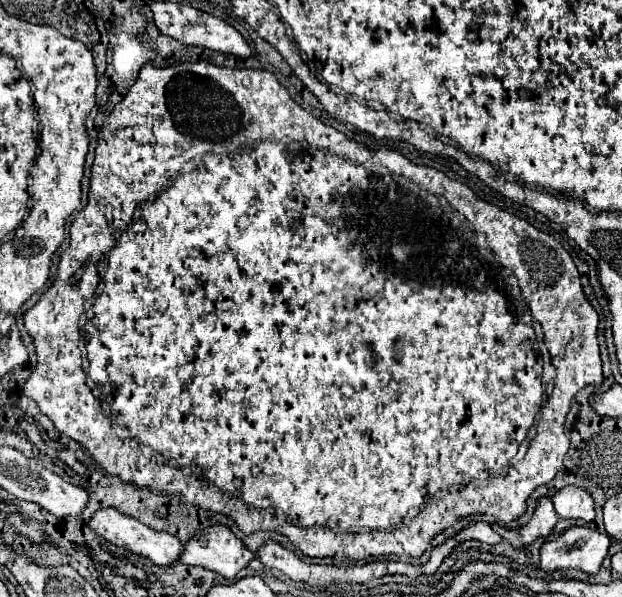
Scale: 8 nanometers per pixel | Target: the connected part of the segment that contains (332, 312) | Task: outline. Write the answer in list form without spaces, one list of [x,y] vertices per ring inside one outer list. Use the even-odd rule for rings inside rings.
[[[184,62],[184,64],[166,66],[166,68],[156,68],[156,66],[144,64],[142,70],[140,70],[140,76],[138,76],[138,80],[136,80],[136,84],[130,88],[130,92],[126,94],[126,98],[124,98],[124,100],[112,110],[112,114],[104,120],[104,128],[102,128],[100,138],[98,138],[96,158],[94,158],[94,164],[92,164],[90,190],[88,190],[88,192],[90,192],[90,200],[88,200],[86,208],[84,208],[80,214],[76,214],[76,218],[74,218],[72,224],[70,224],[70,246],[68,246],[68,250],[66,250],[66,252],[62,254],[62,258],[60,258],[60,264],[58,264],[58,278],[56,278],[56,282],[52,284],[52,288],[48,288],[48,290],[42,294],[42,298],[38,300],[38,304],[32,306],[32,308],[30,308],[28,312],[24,312],[24,316],[22,316],[24,326],[26,326],[26,330],[30,332],[30,336],[32,336],[32,340],[34,340],[34,346],[36,346],[36,354],[38,354],[38,364],[36,364],[36,368],[32,370],[30,378],[26,380],[22,392],[24,392],[28,398],[32,398],[32,400],[40,406],[40,410],[42,410],[42,412],[54,422],[54,426],[56,426],[62,434],[66,434],[68,438],[80,442],[80,444],[82,444],[82,446],[94,456],[94,460],[96,460],[96,462],[98,462],[108,474],[116,474],[116,476],[120,476],[124,482],[132,482],[132,484],[138,484],[138,486],[148,486],[148,488],[158,490],[158,492],[178,494],[178,496],[182,496],[182,500],[188,502],[188,504],[196,504],[196,506],[200,506],[200,508],[206,508],[206,510],[210,508],[210,510],[214,510],[214,512],[222,512],[222,514],[226,514],[226,516],[232,516],[232,518],[238,522],[238,526],[240,526],[240,530],[242,530],[244,534],[250,534],[250,532],[256,532],[256,530],[276,530],[276,532],[288,536],[288,538],[292,540],[294,546],[298,546],[306,556],[312,556],[312,558],[314,558],[314,556],[318,556],[318,558],[330,556],[330,558],[354,558],[354,560],[362,560],[364,556],[390,556],[390,554],[396,554],[396,556],[402,556],[402,554],[408,554],[408,556],[420,556],[420,554],[426,550],[426,546],[428,546],[428,542],[432,540],[432,536],[436,536],[436,534],[442,532],[444,528],[452,526],[452,524],[454,524],[458,518],[462,518],[462,516],[488,514],[488,516],[494,516],[496,520],[500,520],[502,524],[508,524],[508,522],[512,522],[514,518],[518,518],[520,514],[524,514],[524,510],[526,510],[526,498],[534,492],[536,486],[542,486],[542,484],[550,482],[550,480],[556,476],[556,472],[564,466],[564,456],[566,456],[568,446],[570,446],[570,440],[568,440],[568,436],[564,434],[564,418],[566,418],[568,408],[570,408],[570,392],[562,392],[562,394],[560,394],[560,400],[558,400],[558,398],[554,400],[554,398],[550,396],[548,406],[546,406],[546,412],[544,412],[544,416],[542,416],[540,422],[538,422],[538,432],[536,432],[536,436],[534,436],[534,438],[530,438],[529,436],[530,426],[534,424],[534,416],[536,416],[536,412],[538,412],[538,408],[540,408],[540,404],[542,404],[542,396],[544,396],[544,390],[542,390],[543,361],[540,360],[539,356],[544,354],[539,353],[545,353],[548,351],[550,360],[552,360],[552,366],[556,366],[556,368],[566,366],[566,370],[564,370],[564,382],[560,384],[560,388],[562,388],[562,390],[572,390],[572,396],[574,396],[580,388],[584,388],[584,386],[588,386],[588,384],[602,384],[602,380],[604,380],[604,376],[602,376],[602,360],[600,360],[600,350],[598,350],[598,336],[596,336],[596,330],[598,330],[598,314],[596,314],[596,310],[594,310],[584,298],[578,296],[578,292],[582,292],[582,284],[580,284],[580,274],[578,274],[578,270],[576,270],[574,260],[570,258],[570,254],[568,254],[568,252],[560,246],[560,242],[556,242],[550,234],[540,232],[540,230],[536,230],[532,224],[528,224],[526,220],[520,220],[520,218],[516,218],[516,216],[512,216],[512,214],[500,210],[498,206],[480,200],[480,198],[478,198],[468,186],[464,186],[464,184],[460,184],[460,182],[454,182],[454,180],[446,178],[446,176],[440,174],[438,170],[434,170],[434,168],[424,168],[424,166],[416,166],[416,164],[412,164],[408,158],[404,158],[402,154],[392,152],[392,150],[370,150],[370,148],[360,146],[358,142],[350,140],[346,134],[338,132],[336,128],[326,126],[326,124],[320,122],[318,118],[314,118],[312,114],[308,114],[306,110],[302,110],[302,108],[290,98],[290,94],[278,84],[278,80],[274,78],[272,72],[268,72],[268,70],[250,70],[250,68],[240,70],[240,68],[226,68],[226,66],[220,68],[220,70],[208,70],[208,68],[210,68],[208,62],[194,62],[194,64]],[[206,154],[208,154],[208,158],[204,158],[204,162],[200,162],[200,166],[192,166],[192,168],[190,168],[192,174],[180,174],[180,178],[176,178],[176,182],[172,182],[172,186],[166,186],[166,184],[168,184],[178,172],[182,172],[182,168],[184,168],[186,162],[190,162],[190,160],[196,158],[196,156],[206,156]],[[520,290],[522,290],[522,298],[526,298],[526,304],[528,304],[528,310],[530,310],[532,318],[542,326],[542,334],[534,334],[534,326],[532,326],[534,322],[532,322],[532,318],[528,318],[528,310],[524,310],[524,302],[520,302]],[[82,358],[83,362],[88,361],[88,376],[94,380],[94,384],[98,386],[98,390],[102,393],[92,394],[92,390],[88,388],[87,374],[86,370],[84,370],[84,366],[82,366]],[[102,394],[104,394],[104,398],[110,402],[110,408],[112,408],[112,416],[114,416],[114,420],[116,420],[120,426],[128,428],[130,434],[132,434],[132,438],[118,438],[118,436],[116,436],[116,432],[114,432],[114,428],[112,428],[112,416],[104,414],[103,403],[105,401]],[[134,438],[136,438],[140,444],[150,446],[150,448],[154,450],[155,460],[154,458],[148,458],[148,456],[143,454],[140,444],[138,444]]]

